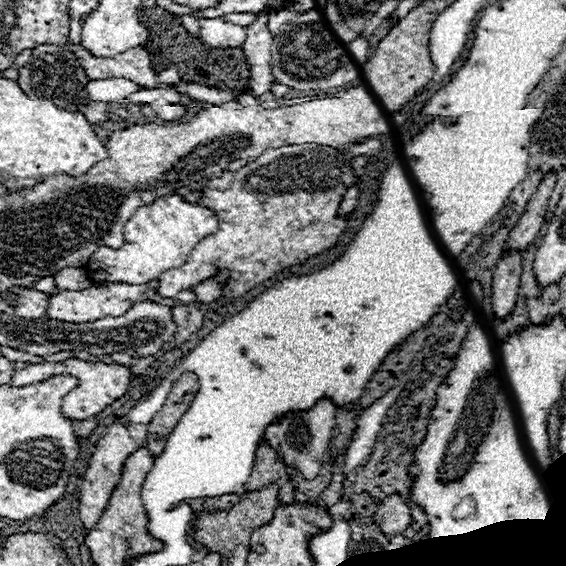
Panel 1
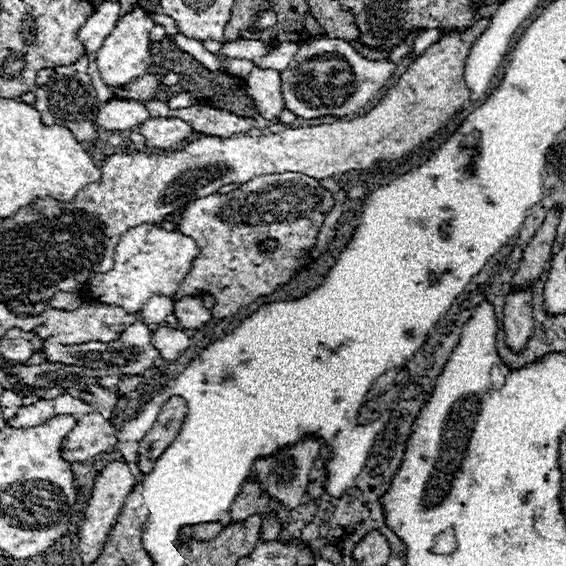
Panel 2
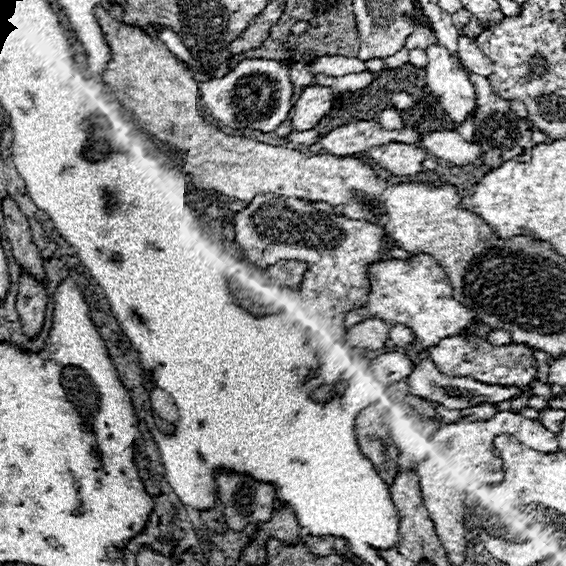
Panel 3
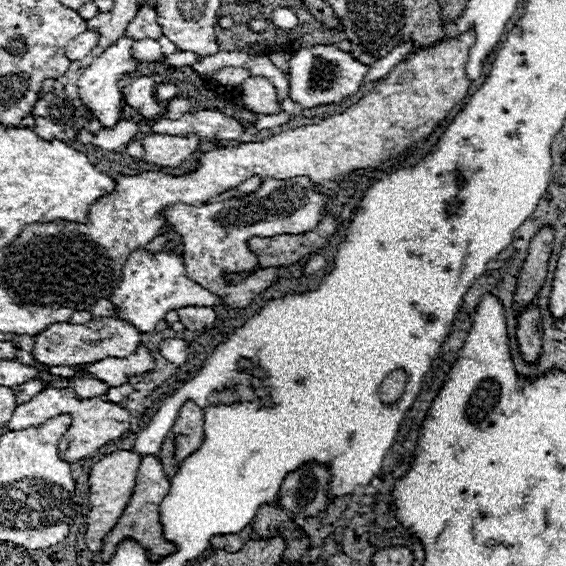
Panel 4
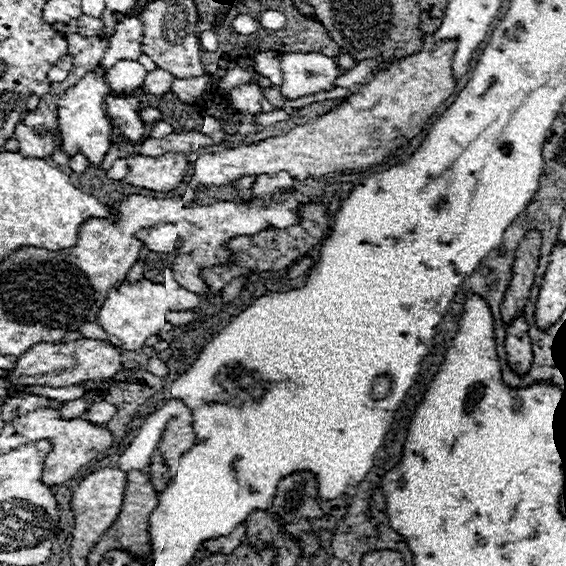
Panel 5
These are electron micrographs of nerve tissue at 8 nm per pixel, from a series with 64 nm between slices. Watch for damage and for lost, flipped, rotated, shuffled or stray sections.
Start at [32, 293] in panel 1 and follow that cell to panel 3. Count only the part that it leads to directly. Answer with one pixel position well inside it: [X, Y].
[563, 372]

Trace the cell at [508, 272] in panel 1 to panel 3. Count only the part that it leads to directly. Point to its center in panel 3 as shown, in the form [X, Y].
[30, 302]

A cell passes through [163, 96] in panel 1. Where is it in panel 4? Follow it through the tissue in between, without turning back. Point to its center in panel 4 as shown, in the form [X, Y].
[169, 151]

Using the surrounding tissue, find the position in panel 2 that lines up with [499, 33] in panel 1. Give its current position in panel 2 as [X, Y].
[535, 56]

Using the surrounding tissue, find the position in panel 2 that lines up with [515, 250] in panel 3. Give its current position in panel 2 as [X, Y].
[56, 215]

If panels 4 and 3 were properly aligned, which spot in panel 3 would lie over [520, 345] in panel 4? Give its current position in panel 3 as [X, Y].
[41, 331]

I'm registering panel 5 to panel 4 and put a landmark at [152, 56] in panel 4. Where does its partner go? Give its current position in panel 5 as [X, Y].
[136, 76]

